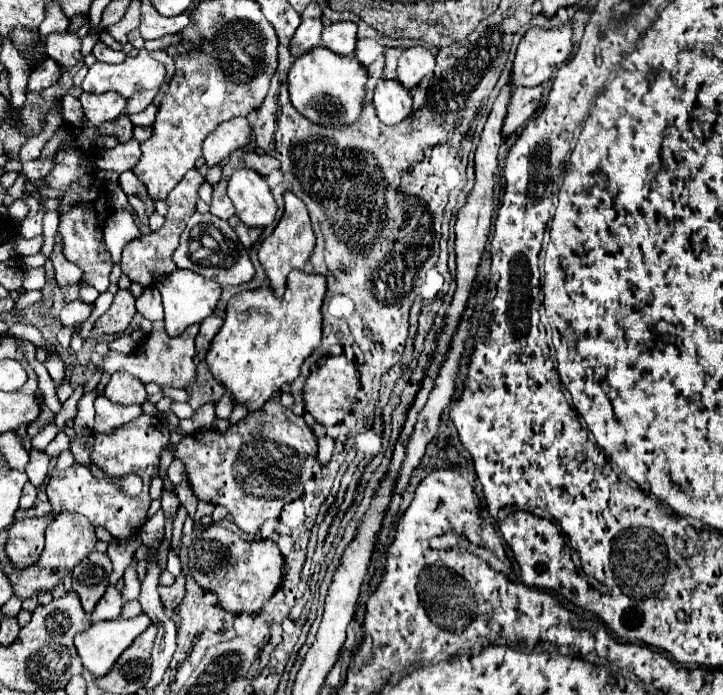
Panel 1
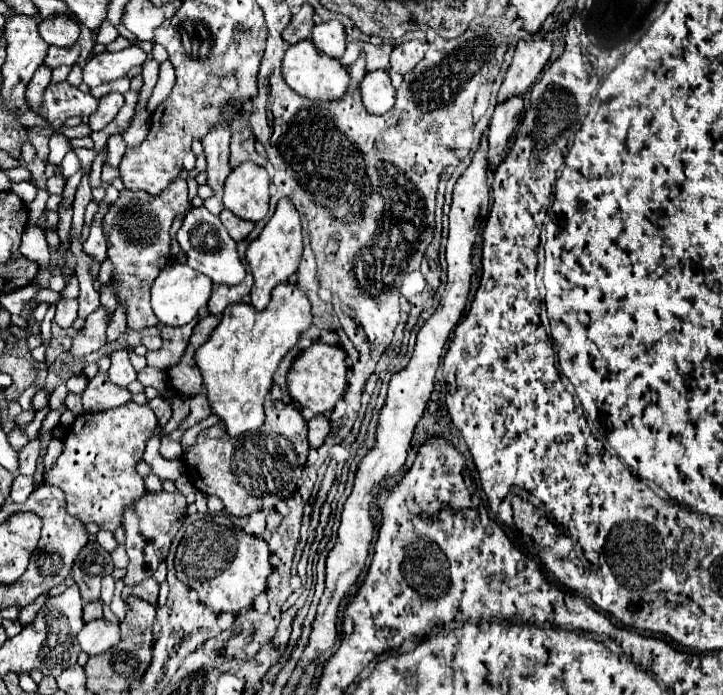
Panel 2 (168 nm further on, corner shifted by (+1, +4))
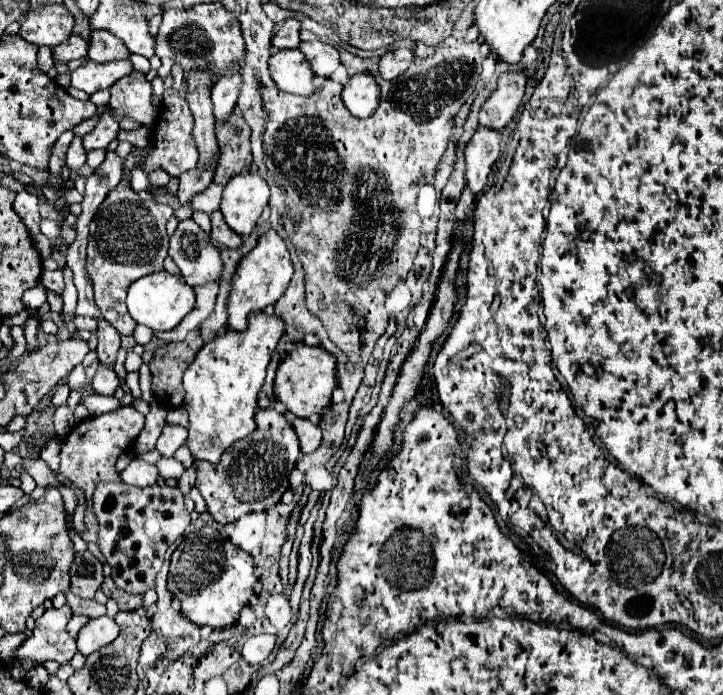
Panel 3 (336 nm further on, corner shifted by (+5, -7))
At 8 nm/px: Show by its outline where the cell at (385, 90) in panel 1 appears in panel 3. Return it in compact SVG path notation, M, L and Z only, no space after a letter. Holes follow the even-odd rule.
M360 73L348 79L342 89L342 103L354 117L370 117L380 101L380 87L372 75Z

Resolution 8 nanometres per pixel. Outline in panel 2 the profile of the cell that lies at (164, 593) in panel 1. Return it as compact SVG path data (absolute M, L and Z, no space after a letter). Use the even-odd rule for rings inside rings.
M148 578L148 580L144 580L142 584L138 584L134 588L126 588L126 592L128 594L136 594L138 598L142 598L142 600L146 600L150 604L156 604L158 592L160 592L160 584L154 578Z

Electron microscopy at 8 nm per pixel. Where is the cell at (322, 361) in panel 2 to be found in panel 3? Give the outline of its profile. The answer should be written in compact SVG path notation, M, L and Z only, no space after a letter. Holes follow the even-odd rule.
M298 343L286 359L280 361L274 379L274 397L296 417L310 417L314 413L322 413L324 407L330 405L332 389L336 387L336 359L322 347L308 347Z

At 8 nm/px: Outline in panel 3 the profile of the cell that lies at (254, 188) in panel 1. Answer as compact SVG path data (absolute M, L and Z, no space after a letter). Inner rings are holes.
M238 173L224 187L220 211L230 229L246 237L256 227L258 217L268 205L268 197L268 185L260 175Z

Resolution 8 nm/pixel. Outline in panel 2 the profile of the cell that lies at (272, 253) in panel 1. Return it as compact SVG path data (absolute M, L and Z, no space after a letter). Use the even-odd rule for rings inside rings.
M282 198L276 206L274 216L268 220L266 228L260 232L260 236L250 242L248 250L246 250L246 262L254 274L254 286L252 286L252 294L250 294L250 304L258 310L266 308L270 304L270 296L276 284L288 280L300 264L302 258L302 224L300 224L300 214L296 210L296 206L292 204L292 200Z

